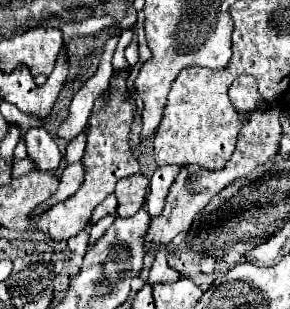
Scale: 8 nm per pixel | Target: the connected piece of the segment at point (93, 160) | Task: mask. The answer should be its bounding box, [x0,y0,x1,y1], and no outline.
[35,90,139,242]

